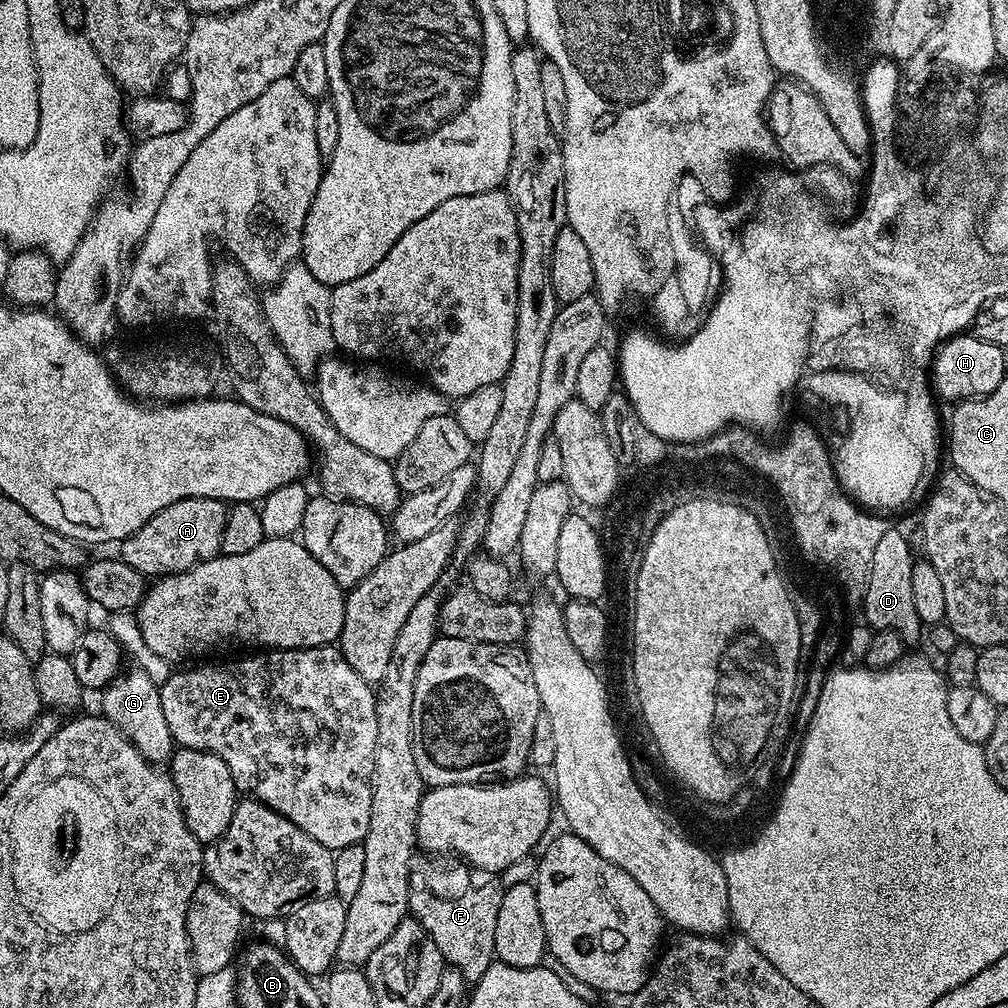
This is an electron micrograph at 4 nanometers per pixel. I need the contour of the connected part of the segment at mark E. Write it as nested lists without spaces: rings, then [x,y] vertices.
[[[324,644],[320,648],[277,648],[275,650],[260,650],[257,653],[257,656],[244,656],[241,660],[228,660],[225,664],[204,664],[201,668],[188,668],[185,672],[173,671],[169,674],[166,682],[159,685],[159,690],[160,697],[162,698],[162,714],[166,714],[166,726],[170,726],[170,734],[172,735],[173,741],[181,748],[206,750],[207,752],[218,754],[218,758],[222,758],[222,762],[226,762],[226,766],[230,766],[230,774],[236,783],[237,793],[262,802],[274,809],[278,814],[290,818],[290,822],[294,822],[294,826],[306,830],[306,834],[310,834],[310,838],[314,838],[314,842],[322,842],[322,846],[333,850],[339,850],[346,846],[354,846],[355,844],[361,843],[366,838],[366,830],[370,830],[370,802],[372,801],[372,775],[374,774],[374,742],[378,738],[378,714],[376,713],[376,694],[373,685],[369,681],[363,680],[354,670],[354,666],[350,666],[350,662],[346,662],[346,658],[340,653],[339,647],[330,644]]]

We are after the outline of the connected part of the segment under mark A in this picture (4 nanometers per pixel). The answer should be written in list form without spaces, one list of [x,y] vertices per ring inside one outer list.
[[[186,498],[182,502],[174,502],[166,506],[166,510],[158,510],[146,526],[142,526],[125,540],[119,541],[119,559],[124,560],[134,570],[138,570],[145,578],[159,578],[161,576],[176,576],[179,572],[190,570],[201,560],[212,560],[218,555],[222,542],[222,530],[226,526],[229,505],[222,500],[214,498]]]

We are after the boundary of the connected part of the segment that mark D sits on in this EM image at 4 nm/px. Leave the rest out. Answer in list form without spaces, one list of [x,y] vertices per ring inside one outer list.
[[[888,527],[886,535],[879,540],[878,547],[874,550],[870,582],[866,586],[866,594],[862,601],[865,616],[863,619],[869,628],[897,632],[908,646],[912,646],[912,643],[922,636],[922,625],[918,618],[918,610],[914,610],[914,594],[910,587],[913,563],[914,550],[908,545],[905,533],[899,527]]]

